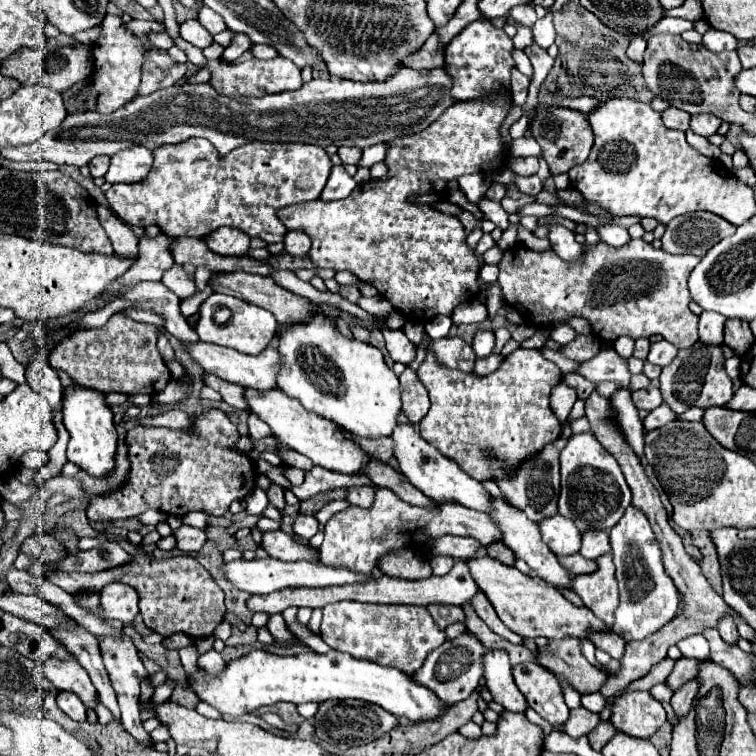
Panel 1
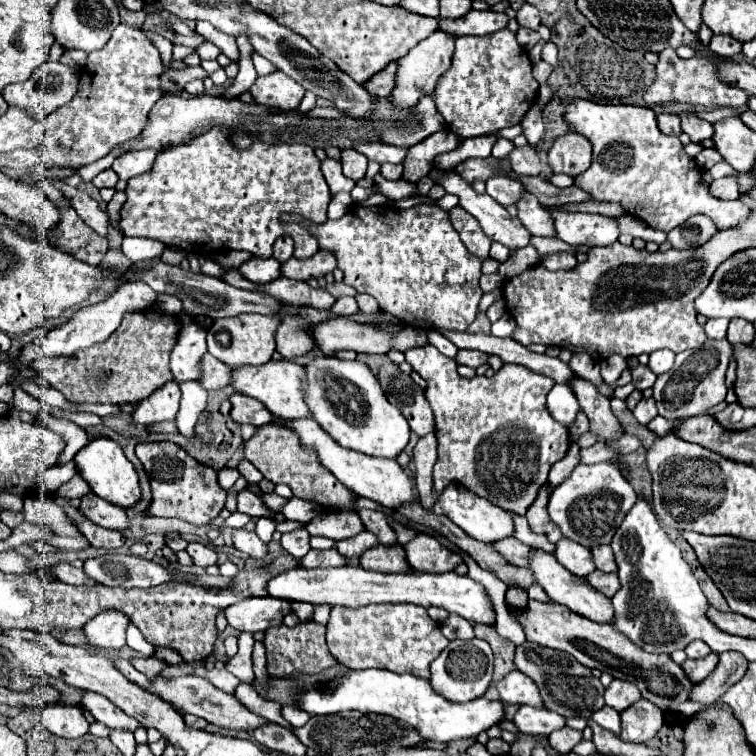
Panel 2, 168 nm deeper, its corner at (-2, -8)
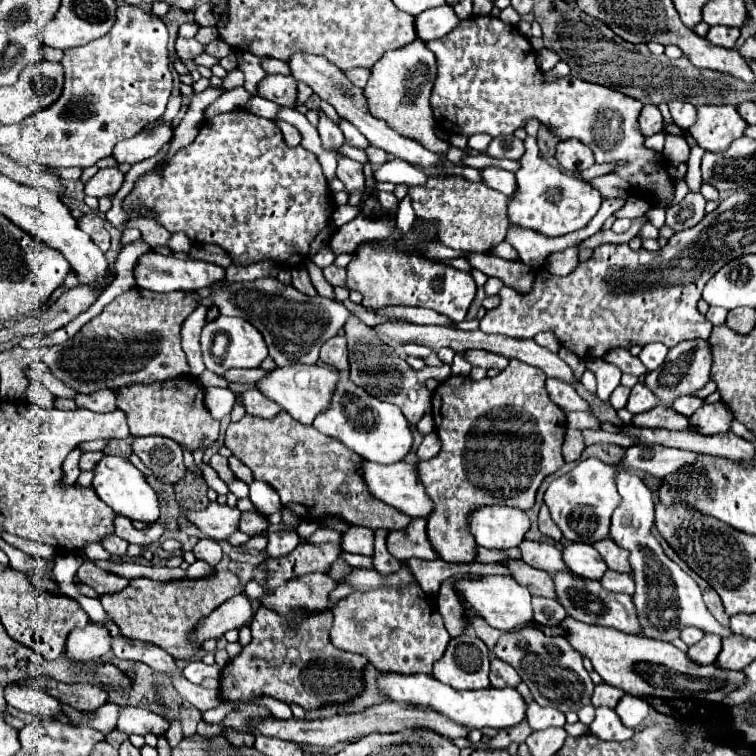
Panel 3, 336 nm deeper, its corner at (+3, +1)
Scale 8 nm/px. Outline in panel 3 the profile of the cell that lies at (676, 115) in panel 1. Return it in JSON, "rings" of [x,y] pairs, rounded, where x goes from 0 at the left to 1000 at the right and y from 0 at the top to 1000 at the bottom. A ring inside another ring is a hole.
{"rings":[[[857,138],[849,143],[849,151],[844,153],[844,167],[849,172],[852,180],[862,180],[870,177],[876,172],[876,151],[865,138]]]}

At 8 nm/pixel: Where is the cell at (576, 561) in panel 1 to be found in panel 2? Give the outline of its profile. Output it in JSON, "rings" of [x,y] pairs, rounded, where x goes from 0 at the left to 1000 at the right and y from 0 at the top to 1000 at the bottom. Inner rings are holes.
{"rings":[[[784,755],[782,761],[774,763],[776,771],[782,776],[787,776],[790,782],[795,782],[798,787],[803,790],[811,790],[816,784],[816,779],[821,776],[819,774],[819,766],[816,766],[816,758],[798,758],[798,755]]]}

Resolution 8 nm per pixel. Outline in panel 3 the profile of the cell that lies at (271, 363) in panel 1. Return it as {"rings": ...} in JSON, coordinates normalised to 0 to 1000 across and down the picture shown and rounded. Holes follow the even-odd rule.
{"rings":[[[378,484],[360,489],[349,503],[339,508],[339,513],[360,526],[365,534],[370,534],[384,550],[389,550],[399,561],[413,561],[421,548],[426,548],[431,540],[437,540],[437,526],[442,521],[442,511],[447,511],[450,495],[444,489],[437,489],[431,484]]]}

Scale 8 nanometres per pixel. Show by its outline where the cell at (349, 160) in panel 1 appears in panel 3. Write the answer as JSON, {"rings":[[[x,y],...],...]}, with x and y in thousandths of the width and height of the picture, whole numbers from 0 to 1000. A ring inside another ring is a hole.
{"rings":[[[447,209],[444,235],[452,238],[458,257],[481,254],[484,251],[484,233],[479,228],[479,217],[476,214],[468,214],[463,209]]]}

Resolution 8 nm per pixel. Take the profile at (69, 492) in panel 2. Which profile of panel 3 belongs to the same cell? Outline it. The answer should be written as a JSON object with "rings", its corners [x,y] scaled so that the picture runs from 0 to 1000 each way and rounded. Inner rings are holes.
{"rings":[[[111,598],[106,606],[106,622],[124,622],[124,614],[135,608],[135,598]]]}

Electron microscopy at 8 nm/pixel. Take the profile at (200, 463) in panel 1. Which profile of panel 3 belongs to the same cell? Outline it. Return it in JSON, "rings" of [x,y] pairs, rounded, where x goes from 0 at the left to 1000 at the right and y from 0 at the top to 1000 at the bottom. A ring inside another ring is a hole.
{"rings":[[[217,577],[177,579],[175,598],[204,624],[214,638],[235,638],[243,627],[241,590]]]}

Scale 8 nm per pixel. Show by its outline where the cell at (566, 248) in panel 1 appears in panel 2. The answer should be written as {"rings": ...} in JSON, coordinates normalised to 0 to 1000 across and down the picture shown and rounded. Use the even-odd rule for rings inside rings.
{"rings":[[[697,255],[689,261],[689,266],[684,269],[687,276],[687,292],[694,298],[694,303],[702,311],[716,311],[716,313],[734,313],[734,300],[729,300],[729,284],[724,284],[724,279],[713,271],[710,261]]]}

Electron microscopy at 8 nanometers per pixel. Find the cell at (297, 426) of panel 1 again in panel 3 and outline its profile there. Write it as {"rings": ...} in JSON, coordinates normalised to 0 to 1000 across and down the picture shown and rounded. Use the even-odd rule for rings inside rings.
{"rings":[[[484,608],[484,611],[479,614],[476,624],[479,624],[479,630],[481,630],[484,643],[489,646],[489,651],[492,651],[500,661],[505,661],[505,664],[511,664],[511,667],[526,672],[529,677],[540,680],[542,685],[566,685],[569,677],[574,675],[574,664],[566,659],[561,643],[558,643],[558,638],[556,638],[556,630],[553,630],[553,624],[550,624],[550,619],[548,619],[545,614],[537,614],[537,611],[497,614],[497,611],[487,611],[487,608]]]}

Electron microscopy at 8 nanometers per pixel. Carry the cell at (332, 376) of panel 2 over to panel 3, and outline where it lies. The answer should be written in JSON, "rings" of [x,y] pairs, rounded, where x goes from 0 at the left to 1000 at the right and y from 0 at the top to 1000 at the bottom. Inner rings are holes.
{"rings":[[[452,495],[450,508],[442,516],[437,540],[415,556],[415,566],[431,577],[447,579],[474,603],[500,614],[521,614],[526,608],[534,608],[548,585],[542,561],[534,553],[532,542],[521,534],[511,534],[489,524],[481,513],[463,505],[458,495]]]}

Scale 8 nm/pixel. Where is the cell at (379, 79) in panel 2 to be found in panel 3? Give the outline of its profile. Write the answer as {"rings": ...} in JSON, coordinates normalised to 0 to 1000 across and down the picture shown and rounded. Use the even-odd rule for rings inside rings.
{"rings":[[[468,90],[463,95],[458,95],[458,101],[463,103],[463,108],[474,116],[479,116],[484,108],[487,108],[487,101],[489,101],[489,93],[487,90]]]}

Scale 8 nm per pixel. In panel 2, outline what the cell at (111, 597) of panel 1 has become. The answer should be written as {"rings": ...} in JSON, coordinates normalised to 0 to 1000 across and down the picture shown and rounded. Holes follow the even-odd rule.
{"rings":[[[134,808],[110,832],[120,853],[136,858],[160,858],[165,853],[165,835],[173,819],[160,808]]]}

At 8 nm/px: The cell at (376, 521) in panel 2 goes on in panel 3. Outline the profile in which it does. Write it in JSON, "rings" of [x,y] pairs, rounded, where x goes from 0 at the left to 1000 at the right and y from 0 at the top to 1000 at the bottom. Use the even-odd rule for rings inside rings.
{"rings":[[[497,701],[497,717],[495,717],[495,754],[500,754],[500,759],[521,759],[521,754],[529,754],[529,743],[511,728],[511,701]]]}

